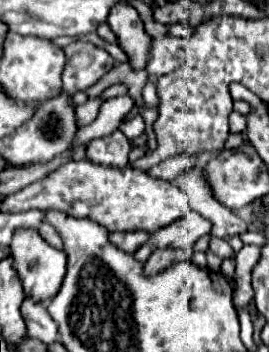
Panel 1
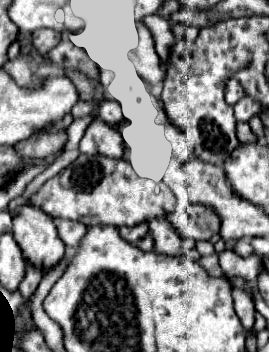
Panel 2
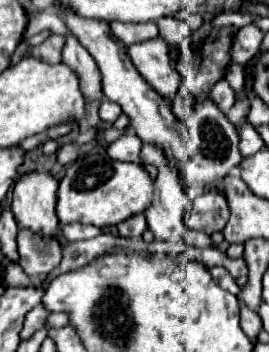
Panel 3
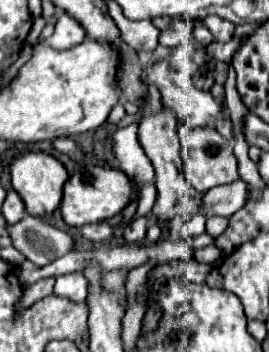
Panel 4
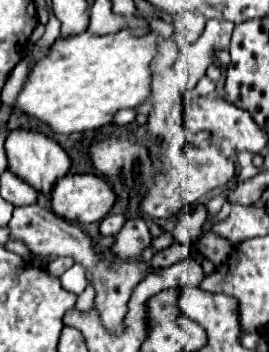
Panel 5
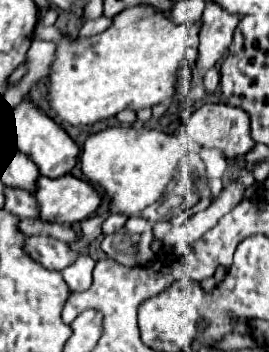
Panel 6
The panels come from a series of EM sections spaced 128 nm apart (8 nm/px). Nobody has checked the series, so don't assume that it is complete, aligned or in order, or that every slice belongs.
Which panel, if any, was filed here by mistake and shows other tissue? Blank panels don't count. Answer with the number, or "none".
none

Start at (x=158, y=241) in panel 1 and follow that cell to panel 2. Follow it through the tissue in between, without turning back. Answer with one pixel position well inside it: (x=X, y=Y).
(x=197, y=223)

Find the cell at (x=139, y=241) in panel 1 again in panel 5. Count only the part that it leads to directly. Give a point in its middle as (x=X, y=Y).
(x=135, y=237)

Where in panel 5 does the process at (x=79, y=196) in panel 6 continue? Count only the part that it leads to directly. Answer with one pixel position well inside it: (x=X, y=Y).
(x=81, y=199)

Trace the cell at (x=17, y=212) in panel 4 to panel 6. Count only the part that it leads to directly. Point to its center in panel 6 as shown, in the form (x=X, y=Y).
(x=17, y=172)

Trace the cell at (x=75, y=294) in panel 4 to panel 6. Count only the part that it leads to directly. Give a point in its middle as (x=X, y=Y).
(x=79, y=276)

